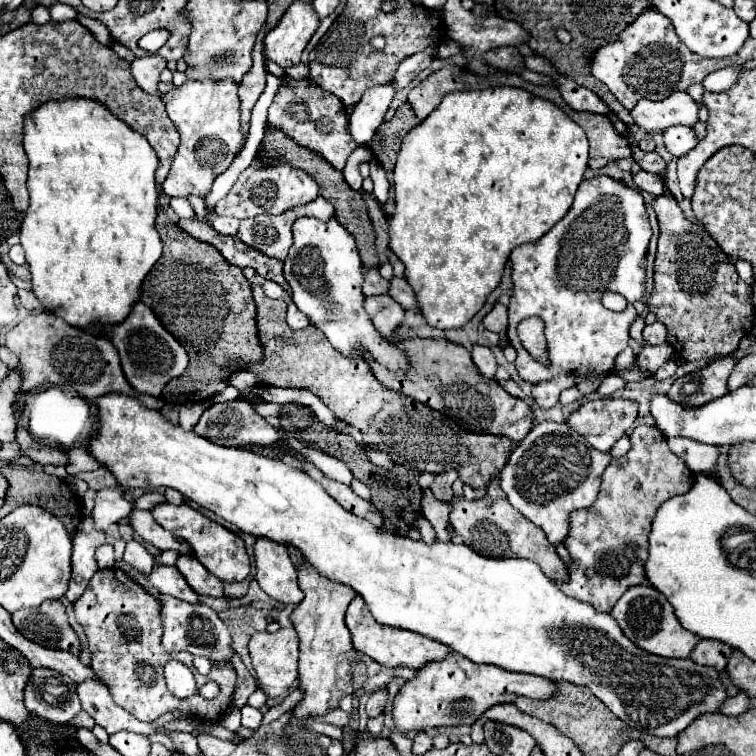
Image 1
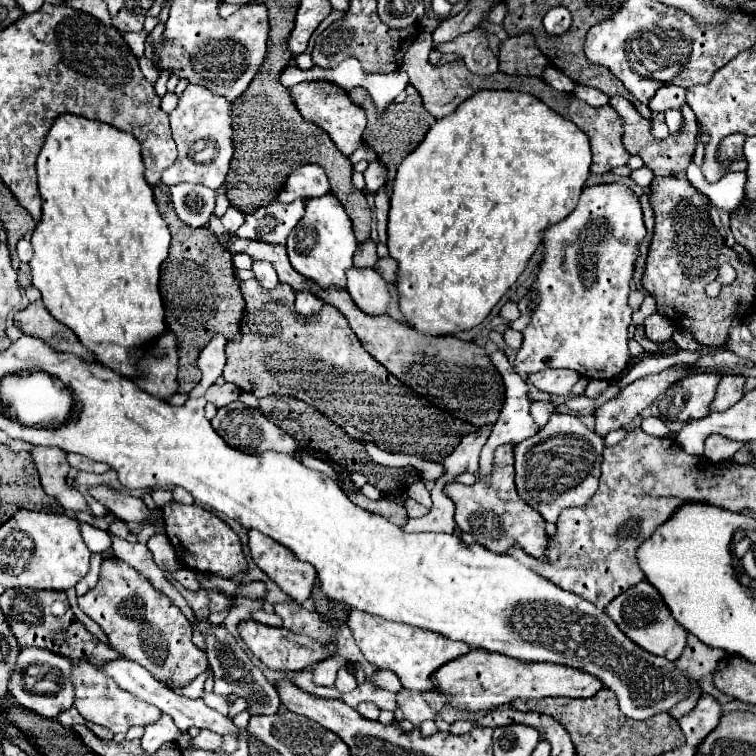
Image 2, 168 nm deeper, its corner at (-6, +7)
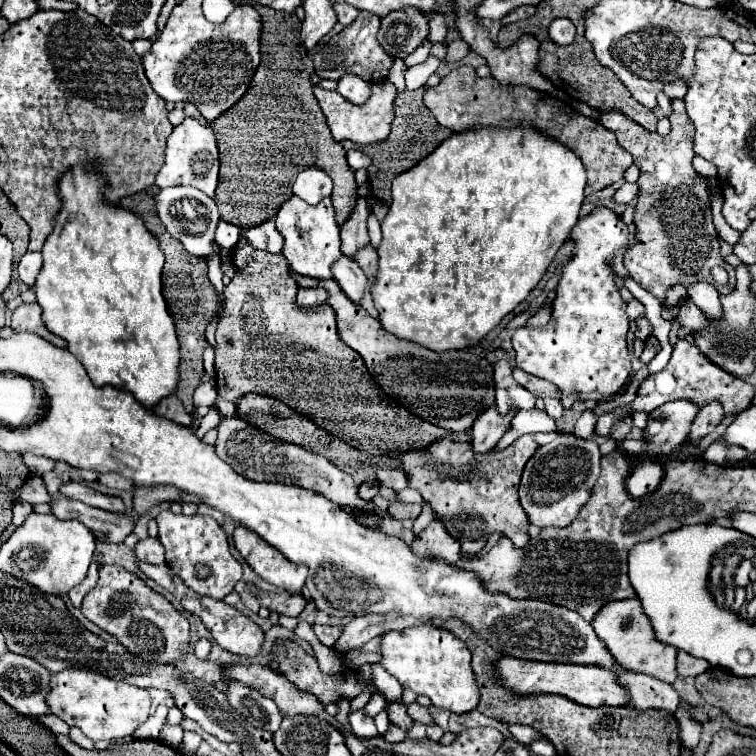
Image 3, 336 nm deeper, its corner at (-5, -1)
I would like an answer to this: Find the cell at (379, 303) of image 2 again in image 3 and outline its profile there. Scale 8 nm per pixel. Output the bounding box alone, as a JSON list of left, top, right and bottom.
[331,255,367,303]

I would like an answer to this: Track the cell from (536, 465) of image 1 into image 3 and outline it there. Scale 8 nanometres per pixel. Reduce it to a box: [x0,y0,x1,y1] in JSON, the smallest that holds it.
[519,433,599,527]

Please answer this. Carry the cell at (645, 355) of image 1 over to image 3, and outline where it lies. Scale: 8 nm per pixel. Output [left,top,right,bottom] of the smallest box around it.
[635,317,653,339]

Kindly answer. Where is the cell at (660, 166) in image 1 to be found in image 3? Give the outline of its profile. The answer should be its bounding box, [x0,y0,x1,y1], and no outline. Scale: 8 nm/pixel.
[599,101,735,301]

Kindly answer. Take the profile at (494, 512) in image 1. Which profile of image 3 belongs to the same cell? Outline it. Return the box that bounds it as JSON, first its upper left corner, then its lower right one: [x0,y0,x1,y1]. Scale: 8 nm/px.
[399,433,539,555]

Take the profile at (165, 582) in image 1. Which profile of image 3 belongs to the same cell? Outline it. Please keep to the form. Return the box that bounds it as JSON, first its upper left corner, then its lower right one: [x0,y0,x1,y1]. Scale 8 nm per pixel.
[135,537,165,565]

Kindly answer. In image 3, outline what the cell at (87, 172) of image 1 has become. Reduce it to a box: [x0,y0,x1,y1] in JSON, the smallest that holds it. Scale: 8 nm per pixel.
[35,167,179,409]

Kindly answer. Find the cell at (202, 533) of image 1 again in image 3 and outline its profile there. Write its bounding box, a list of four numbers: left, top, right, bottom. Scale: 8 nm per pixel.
[155,511,241,599]

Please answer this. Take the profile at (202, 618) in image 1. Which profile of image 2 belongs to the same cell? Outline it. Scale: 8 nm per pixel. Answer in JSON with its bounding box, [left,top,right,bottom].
[196,615,280,715]

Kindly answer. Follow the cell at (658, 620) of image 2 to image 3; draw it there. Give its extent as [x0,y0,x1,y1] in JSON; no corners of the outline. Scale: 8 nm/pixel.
[591,599,677,683]

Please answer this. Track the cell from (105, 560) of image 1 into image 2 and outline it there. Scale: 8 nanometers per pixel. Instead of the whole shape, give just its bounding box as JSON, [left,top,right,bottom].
[64,509,112,553]

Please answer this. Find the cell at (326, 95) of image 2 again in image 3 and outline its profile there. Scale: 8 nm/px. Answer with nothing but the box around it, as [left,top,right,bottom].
[315,81,395,143]

